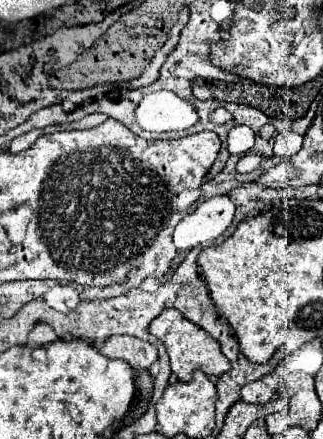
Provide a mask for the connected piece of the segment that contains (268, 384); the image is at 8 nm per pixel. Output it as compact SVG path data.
M270 372L258 378L256 382L246 384L242 388L242 400L252 402L252 404L266 404L276 396L278 384L280 384L280 376L276 376L276 372Z

